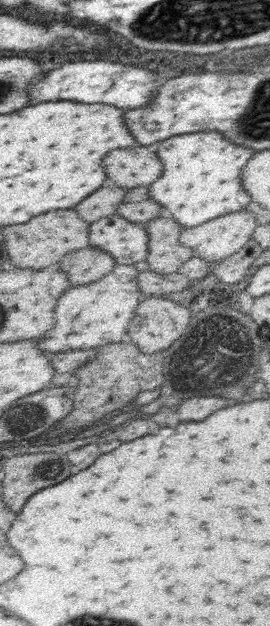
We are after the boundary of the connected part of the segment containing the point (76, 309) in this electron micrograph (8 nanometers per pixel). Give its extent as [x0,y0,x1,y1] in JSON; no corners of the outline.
[39,265,146,355]

